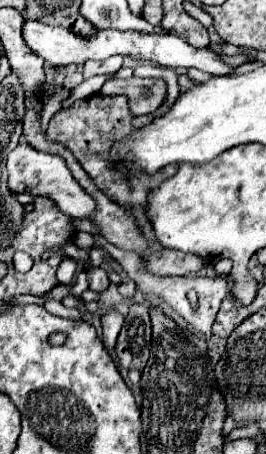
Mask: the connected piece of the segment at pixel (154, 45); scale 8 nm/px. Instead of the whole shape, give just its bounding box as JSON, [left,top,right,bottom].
[23,20,233,76]

